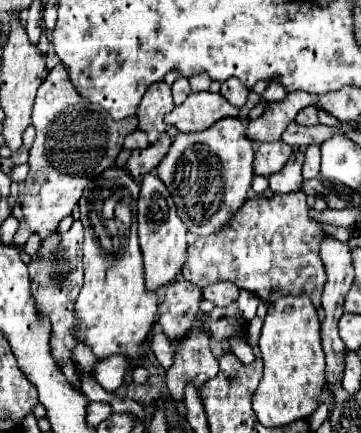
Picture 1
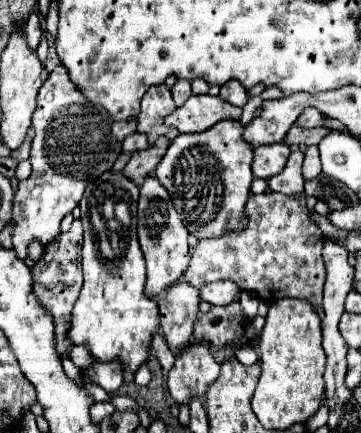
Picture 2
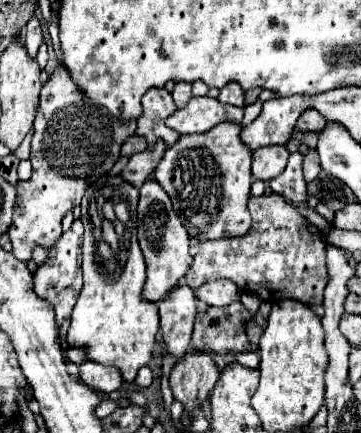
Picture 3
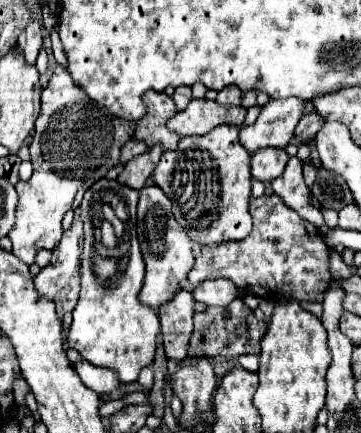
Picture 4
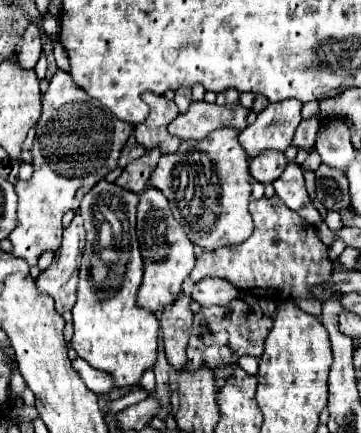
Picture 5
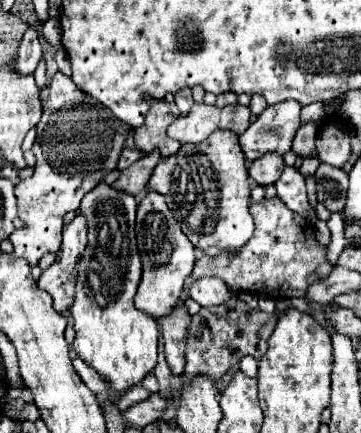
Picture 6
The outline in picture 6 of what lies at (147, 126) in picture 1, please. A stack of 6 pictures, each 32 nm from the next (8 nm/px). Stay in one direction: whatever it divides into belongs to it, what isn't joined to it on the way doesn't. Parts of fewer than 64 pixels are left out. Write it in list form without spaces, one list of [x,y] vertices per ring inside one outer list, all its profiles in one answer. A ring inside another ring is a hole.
[[[146,96],[146,102],[150,106],[146,114],[146,122],[134,130],[136,148],[140,148],[142,152],[158,150],[162,156],[176,154],[180,148],[180,142],[168,138],[166,128],[180,116],[180,110],[176,108],[174,102],[152,100],[152,96]]]

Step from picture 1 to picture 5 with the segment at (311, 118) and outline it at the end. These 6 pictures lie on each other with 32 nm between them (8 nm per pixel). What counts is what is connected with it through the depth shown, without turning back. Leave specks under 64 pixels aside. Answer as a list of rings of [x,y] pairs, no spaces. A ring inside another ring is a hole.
[[[312,116],[312,120],[302,120],[296,128],[292,144],[296,148],[310,150],[314,146],[314,138],[316,138],[316,132],[320,130],[320,126],[322,126],[322,120],[316,120],[316,116]]]

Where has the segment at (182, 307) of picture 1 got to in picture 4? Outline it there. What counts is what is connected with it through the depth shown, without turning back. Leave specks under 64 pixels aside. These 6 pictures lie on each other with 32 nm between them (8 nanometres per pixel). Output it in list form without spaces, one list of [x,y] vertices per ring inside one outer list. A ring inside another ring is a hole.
[[[178,290],[168,304],[158,308],[160,328],[164,336],[166,356],[180,362],[188,354],[188,342],[192,336],[192,318],[194,318],[194,302],[190,290]]]

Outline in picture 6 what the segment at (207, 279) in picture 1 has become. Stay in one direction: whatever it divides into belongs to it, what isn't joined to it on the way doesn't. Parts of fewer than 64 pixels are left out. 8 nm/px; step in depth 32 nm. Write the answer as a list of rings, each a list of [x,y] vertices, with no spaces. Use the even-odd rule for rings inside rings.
[[[278,196],[272,200],[252,202],[250,214],[254,218],[256,230],[240,252],[220,252],[220,256],[204,254],[196,260],[192,280],[204,276],[222,278],[234,292],[250,292],[254,296],[264,296],[272,300],[282,298],[304,298],[308,286],[326,278],[330,274],[330,262],[326,260],[326,248],[318,244],[314,236],[314,226],[292,212]]]

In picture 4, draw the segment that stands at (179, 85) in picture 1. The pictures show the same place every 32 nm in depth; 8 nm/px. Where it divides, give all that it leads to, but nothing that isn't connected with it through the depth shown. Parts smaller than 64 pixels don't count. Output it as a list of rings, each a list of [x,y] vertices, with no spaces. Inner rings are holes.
[[[180,86],[174,90],[174,102],[178,106],[178,110],[184,110],[188,106],[188,102],[192,100],[192,92],[190,92],[190,86]]]

